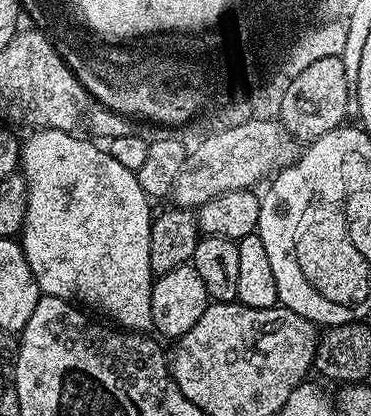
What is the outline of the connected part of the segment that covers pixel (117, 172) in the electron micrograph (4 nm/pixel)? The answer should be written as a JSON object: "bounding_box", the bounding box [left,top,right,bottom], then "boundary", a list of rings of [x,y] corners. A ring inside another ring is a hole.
{"bounding_box":[18,130,154,332],"boundary":[[[32,130],[29,138],[23,139],[20,148],[19,169],[22,171],[28,185],[28,199],[26,200],[26,212],[24,213],[24,225],[18,235],[20,247],[24,250],[26,264],[30,264],[30,272],[34,272],[34,280],[38,280],[38,288],[41,295],[49,294],[66,299],[67,302],[79,304],[89,311],[97,310],[108,318],[113,318],[117,327],[129,332],[148,332],[153,329],[152,308],[152,224],[154,221],[153,203],[146,192],[142,192],[142,184],[138,184],[136,171],[130,168],[122,168],[114,156],[110,156],[103,149],[100,150],[95,141],[87,137],[75,138],[75,133],[66,130]]]}

